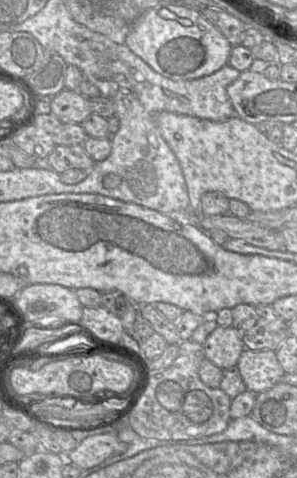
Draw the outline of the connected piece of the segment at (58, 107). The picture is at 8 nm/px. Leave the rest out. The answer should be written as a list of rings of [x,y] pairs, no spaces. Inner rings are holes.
[[[64,89],[52,97],[51,113],[63,124],[81,124],[92,112],[84,95],[77,90]]]

